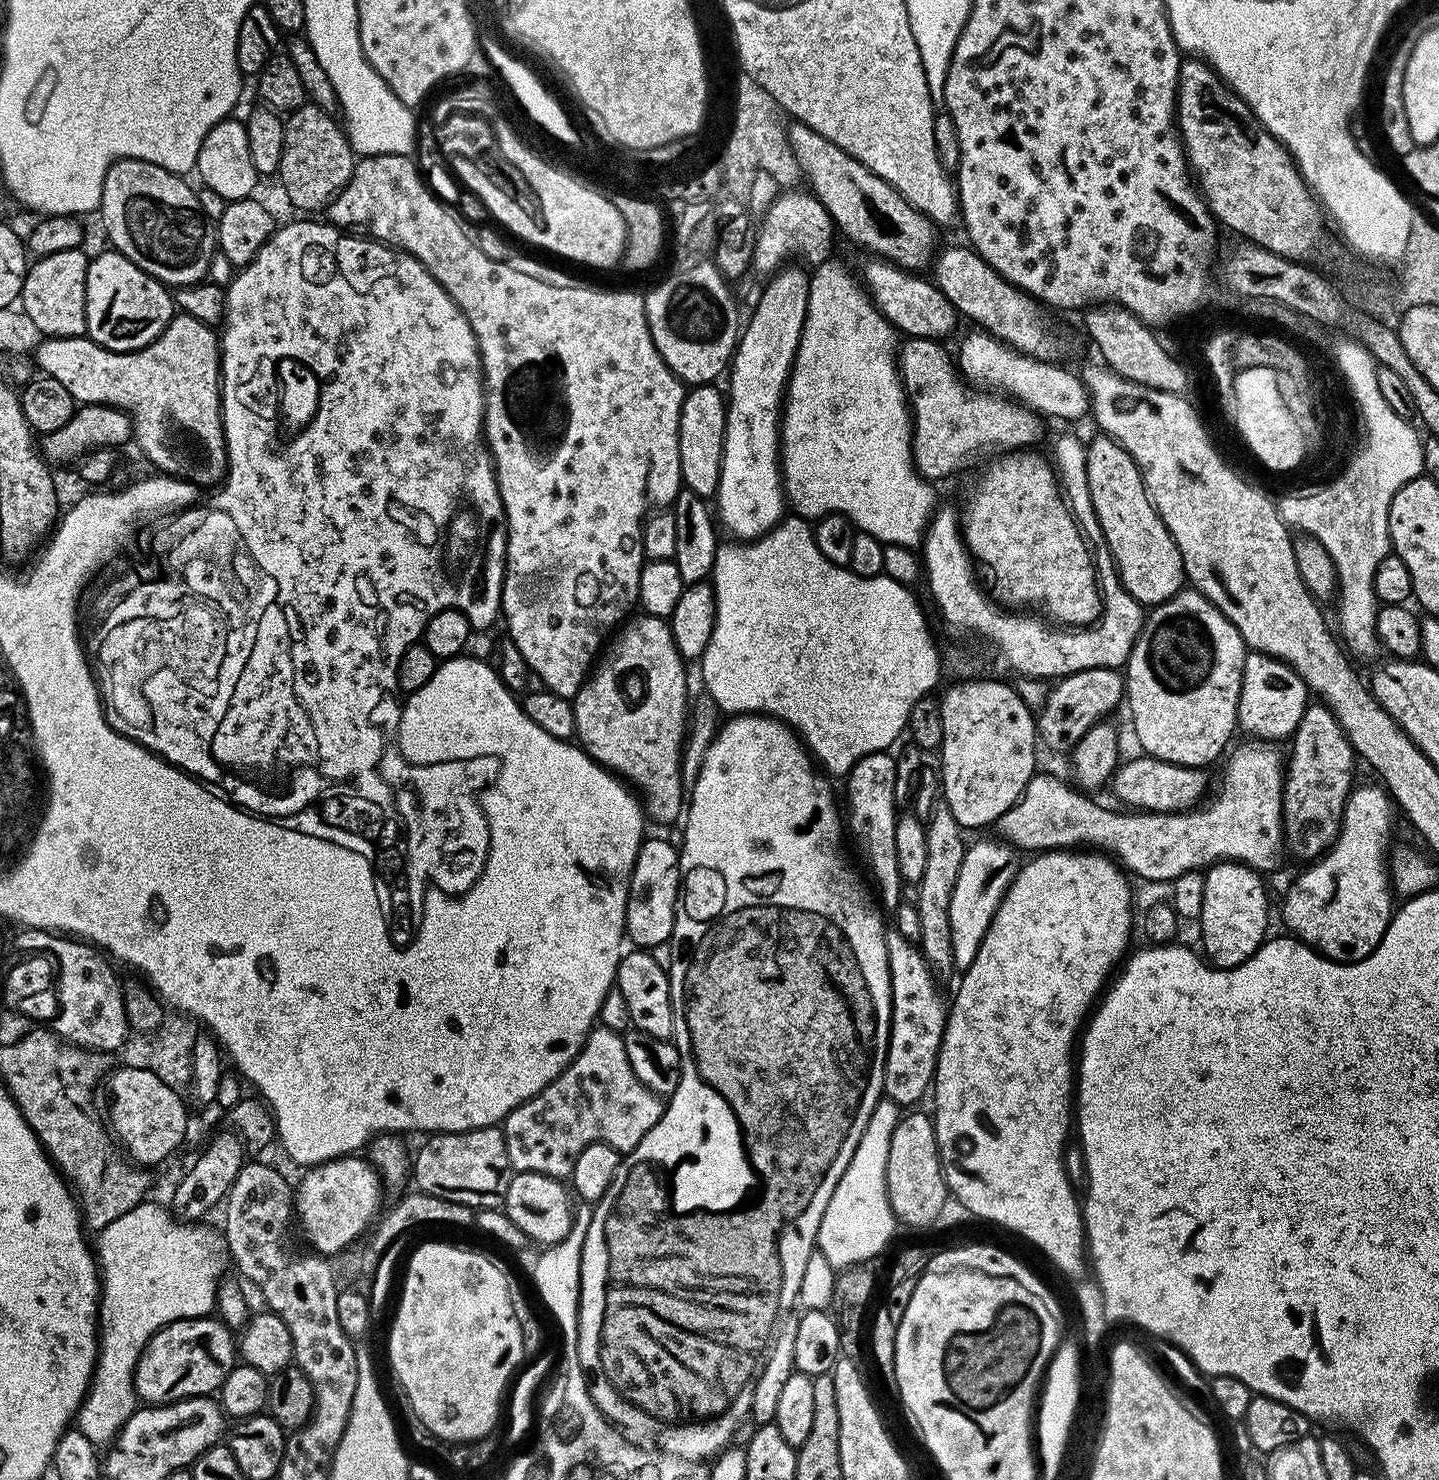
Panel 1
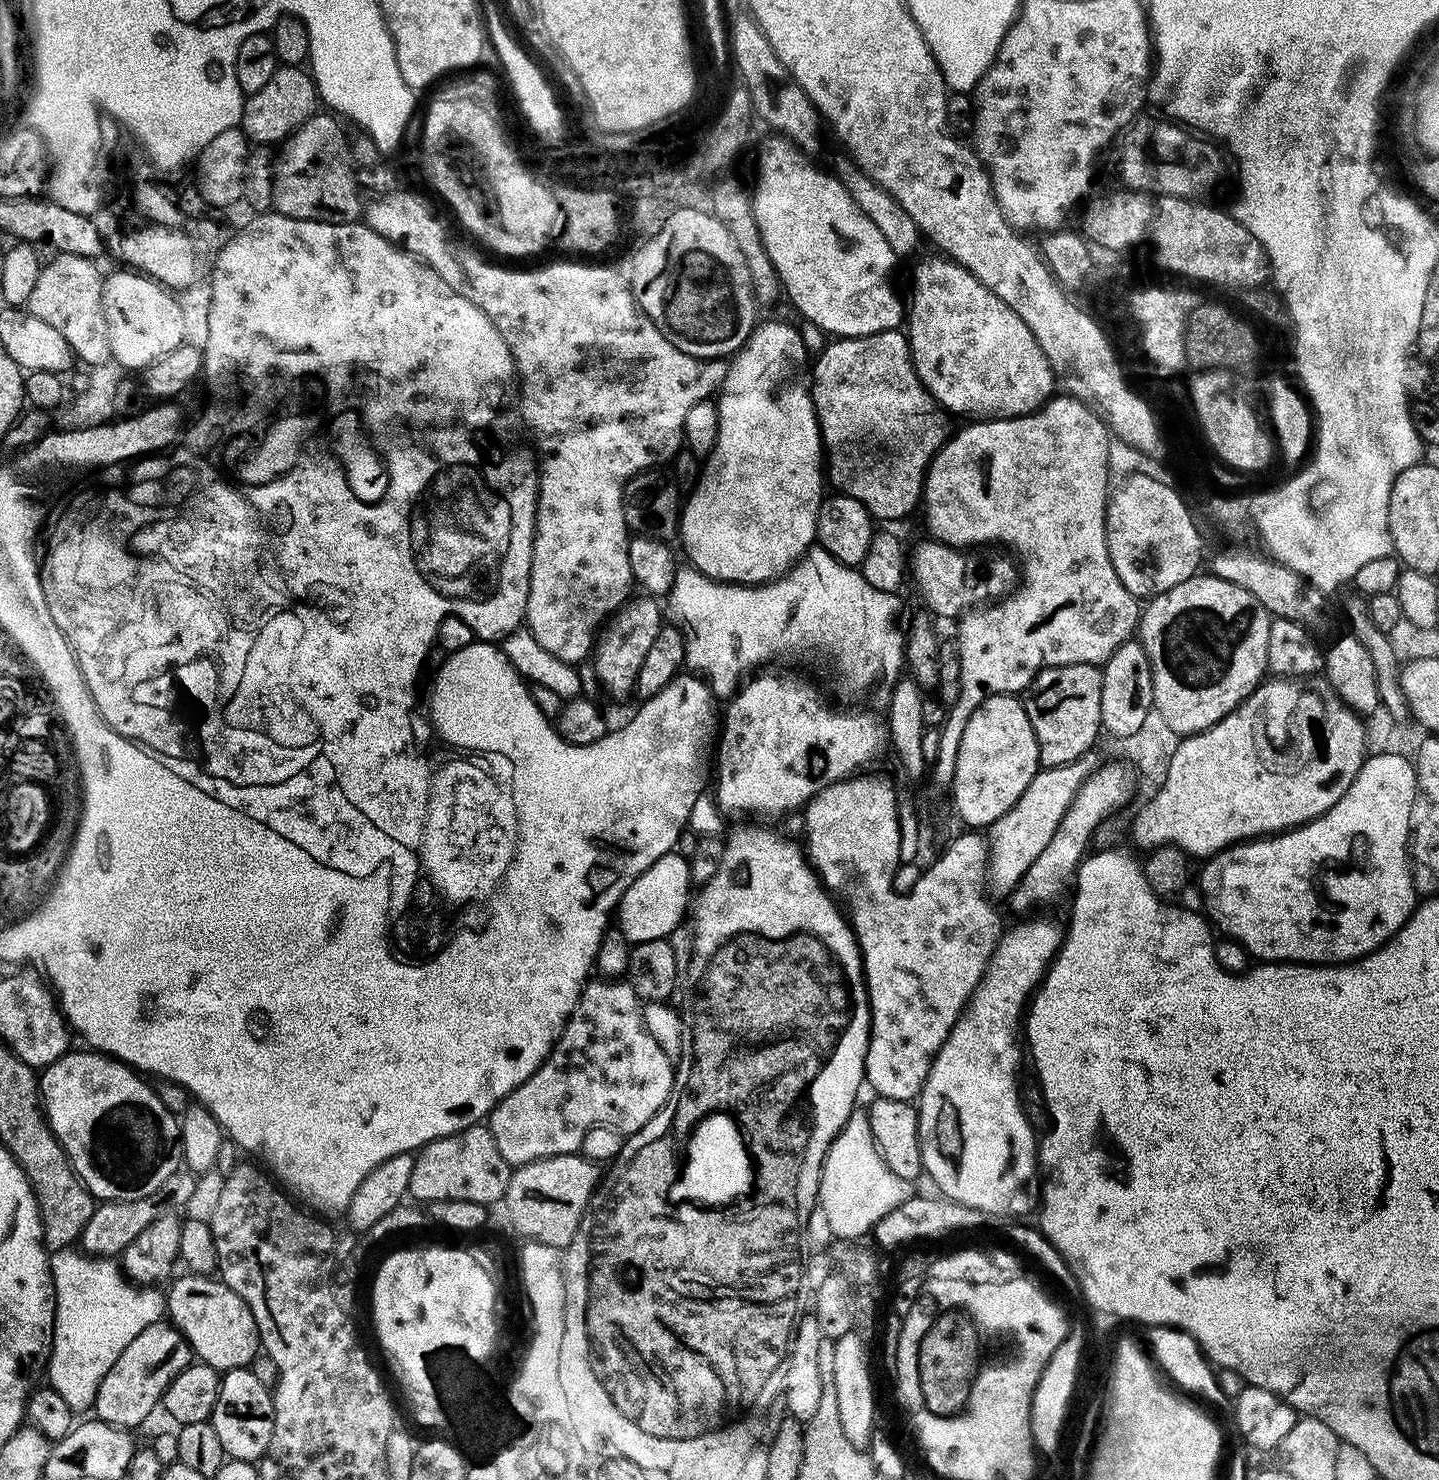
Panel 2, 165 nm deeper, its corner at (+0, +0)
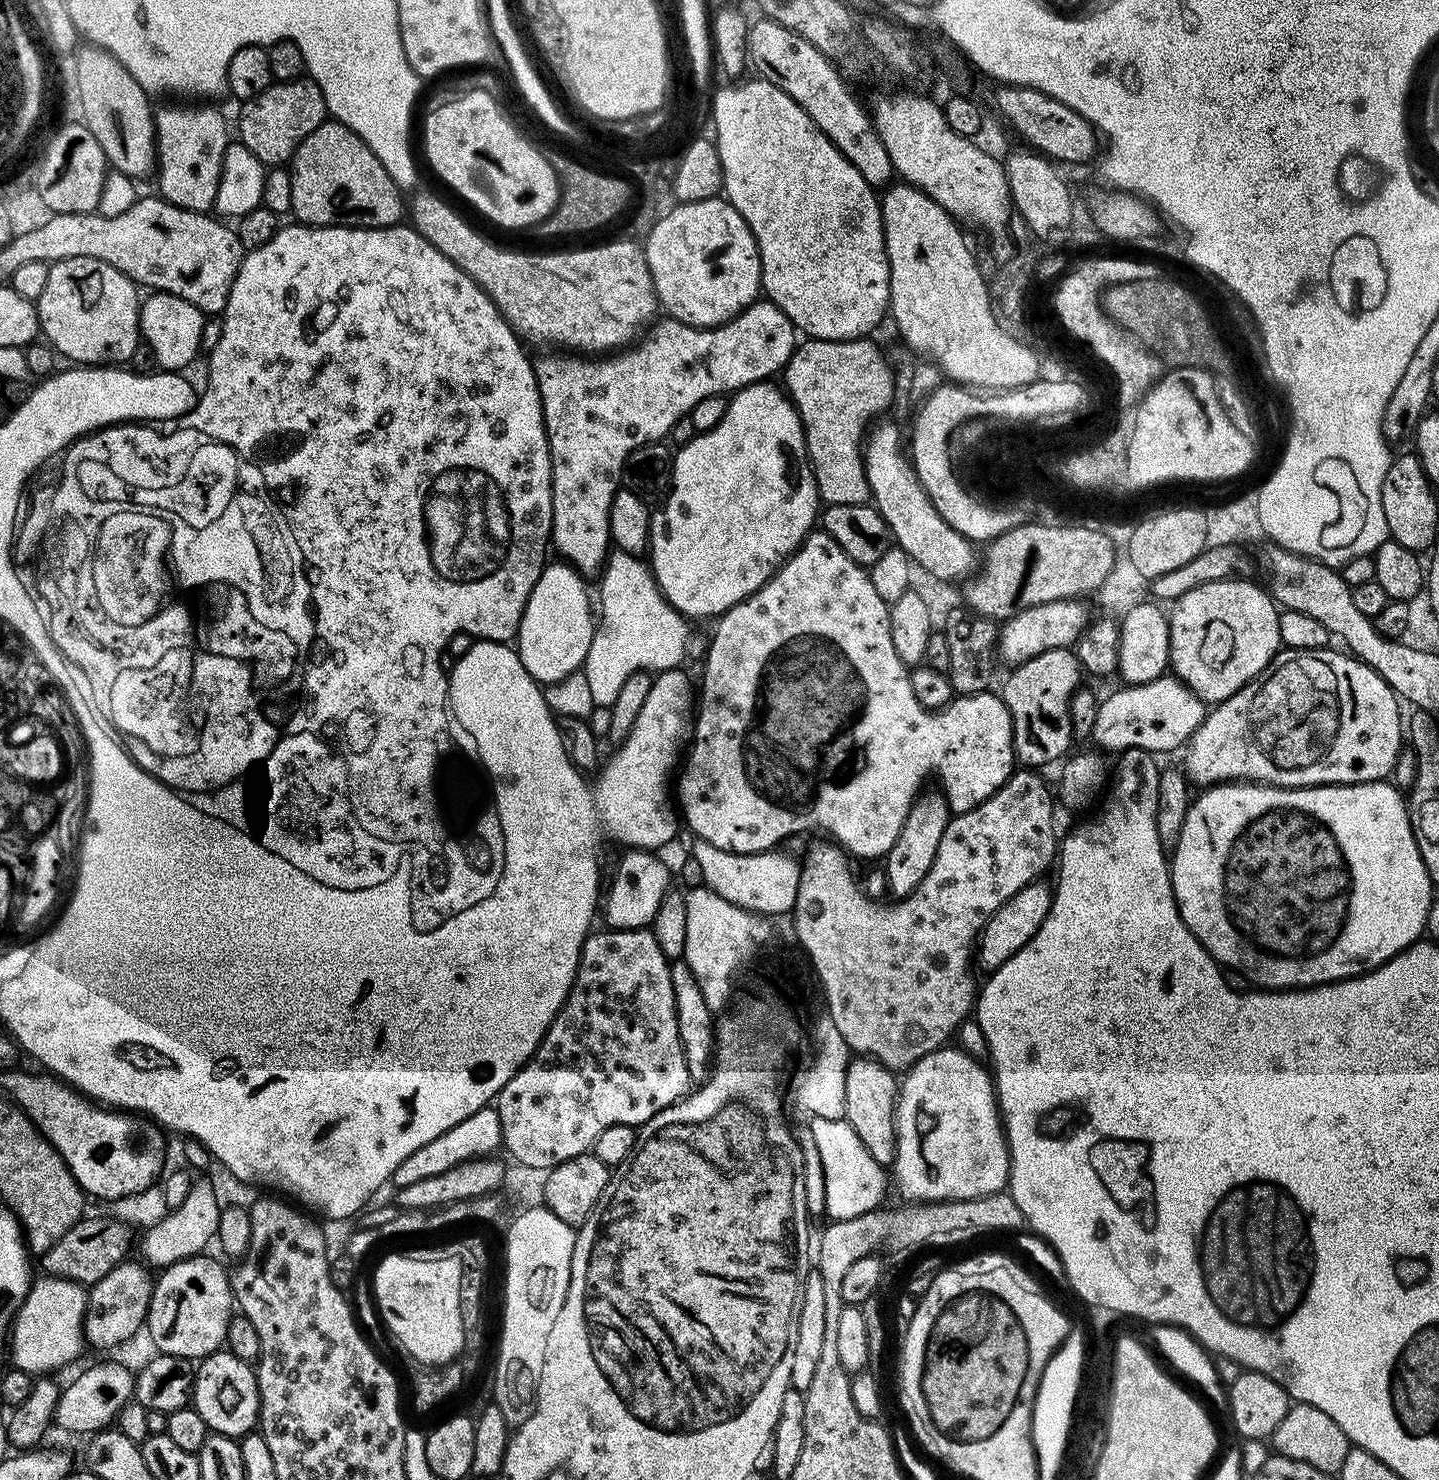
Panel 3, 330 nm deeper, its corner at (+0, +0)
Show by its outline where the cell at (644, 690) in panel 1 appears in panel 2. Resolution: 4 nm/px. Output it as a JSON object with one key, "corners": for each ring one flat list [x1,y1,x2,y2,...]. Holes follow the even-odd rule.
{"corners":[[629,599,620,605,606,623,599,629,594,641,594,651,590,656,590,663,596,670,596,679,601,689,605,688,614,699,623,696,631,697,634,692,638,670,642,666,642,658,646,658,646,650,654,642,662,627,662,608,655,599]]}

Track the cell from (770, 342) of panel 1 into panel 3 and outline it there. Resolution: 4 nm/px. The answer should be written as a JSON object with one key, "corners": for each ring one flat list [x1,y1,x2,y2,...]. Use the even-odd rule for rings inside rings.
{"corners":[[761,382,741,388,728,401,728,409,718,422,708,432,701,432,693,440,686,442,686,446,676,448,672,465,672,482,664,504,664,520,653,519,652,534,650,537,650,567,656,578,660,593,686,618,693,621,704,620,707,616,719,618,731,610,735,604,753,596,772,575,780,569,780,565,799,548,800,543,813,531,818,520,818,497,816,494,816,479,812,476,812,465,808,462,808,447,804,445,804,427,795,406,788,399,783,387,772,385,772,382]]}

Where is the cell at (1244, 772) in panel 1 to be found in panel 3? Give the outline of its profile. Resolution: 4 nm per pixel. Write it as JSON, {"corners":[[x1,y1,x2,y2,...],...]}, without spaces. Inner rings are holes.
{"corners":[[1284,648,1277,652,1276,657,1244,688,1239,688,1229,700,1221,700,1211,709,1205,720,1197,723,1191,740,1186,745,1188,753,1184,756,1183,771,1193,785,1211,786,1225,782,1259,782,1271,784,1273,788,1320,788,1324,784,1371,784,1391,777,1392,767,1402,747,1402,716,1400,720,1401,701,1391,686,1376,671,1357,660,1347,651,1336,651,1327,648]]}

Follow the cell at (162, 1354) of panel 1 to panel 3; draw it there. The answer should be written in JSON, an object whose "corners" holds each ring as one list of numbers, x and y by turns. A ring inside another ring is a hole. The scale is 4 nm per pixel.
{"corners":[[92,1364,85,1372,78,1373,68,1385,63,1385,56,1407,55,1427,87,1434,105,1431,133,1396,133,1369,128,1369,124,1364]]}

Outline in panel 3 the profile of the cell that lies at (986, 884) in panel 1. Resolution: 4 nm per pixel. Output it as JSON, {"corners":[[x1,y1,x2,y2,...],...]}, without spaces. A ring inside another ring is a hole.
{"corners":[[1164,682,1124,686,1121,689,1121,692,1106,697,1096,712,1092,736,1101,744,1097,744,1101,749,1119,754,1126,748,1145,748,1147,752,1160,754,1163,748,1176,748,1179,744,1181,747,1191,740,1198,723,1197,717,1192,717,1192,711,1198,707,1198,701,1187,688,1177,687,1176,700,1180,703,1177,712,1170,701,1164,700,1168,696]]}

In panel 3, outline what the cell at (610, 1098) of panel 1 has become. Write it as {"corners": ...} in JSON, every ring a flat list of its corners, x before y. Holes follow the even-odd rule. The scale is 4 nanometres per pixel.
{"corners":[[648,928,607,931,593,931,584,941,580,951,580,961,576,967,576,977,572,983,572,989,564,999,564,1005,558,1010,544,1040,536,1047,535,1056,523,1068,516,1071,514,1078,510,1078,510,1082,506,1082,506,1086,502,1086,502,1090,494,1101,496,1113,502,1122,503,1147,508,1148,509,1154,513,1156,511,1159,517,1164,554,1169,570,1158,585,1155,595,1145,598,1134,602,1134,602,1130,619,1124,644,1125,658,1115,663,1108,668,1108,684,1099,690,1091,686,1058,678,1034,678,1014,674,1006,674,982,670,980,672,966,668,957,662,954,662,946,658,946,656,935]]}

